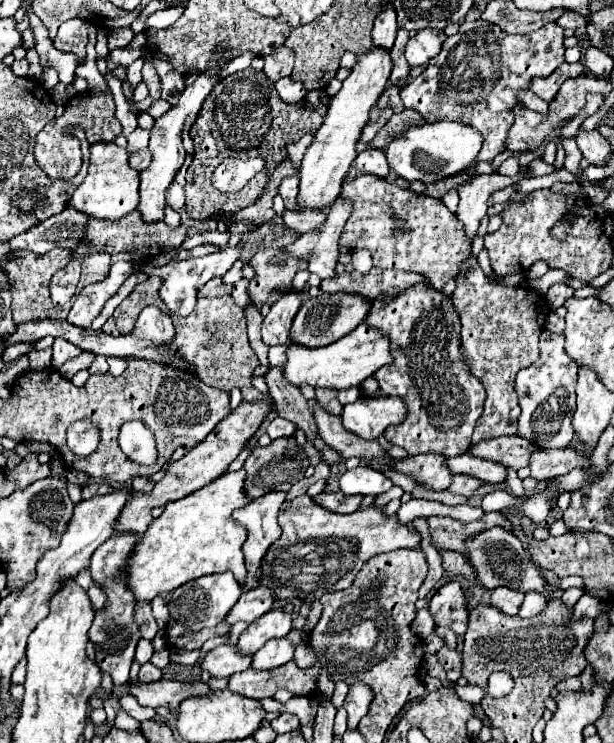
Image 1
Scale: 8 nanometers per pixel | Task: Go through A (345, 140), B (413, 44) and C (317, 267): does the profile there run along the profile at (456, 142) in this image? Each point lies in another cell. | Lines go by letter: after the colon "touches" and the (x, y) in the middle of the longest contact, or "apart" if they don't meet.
A: apart
B: apart
C: apart

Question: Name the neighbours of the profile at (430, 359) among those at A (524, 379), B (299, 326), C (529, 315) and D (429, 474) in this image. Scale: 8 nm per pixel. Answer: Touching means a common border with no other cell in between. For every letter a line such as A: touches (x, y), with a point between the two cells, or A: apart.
A: apart
B: touches (368, 311)
C: touches (468, 367)
D: touches (430, 451)

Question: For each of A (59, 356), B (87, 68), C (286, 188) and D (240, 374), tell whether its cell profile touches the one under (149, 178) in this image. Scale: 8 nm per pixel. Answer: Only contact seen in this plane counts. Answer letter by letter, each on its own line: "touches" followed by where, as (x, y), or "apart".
A: apart
B: apart
C: apart
D: apart

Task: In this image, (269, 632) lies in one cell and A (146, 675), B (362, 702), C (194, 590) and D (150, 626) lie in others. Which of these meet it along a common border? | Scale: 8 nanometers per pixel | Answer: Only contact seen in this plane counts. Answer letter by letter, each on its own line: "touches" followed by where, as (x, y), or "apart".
A: apart
B: apart
C: apart
D: apart

